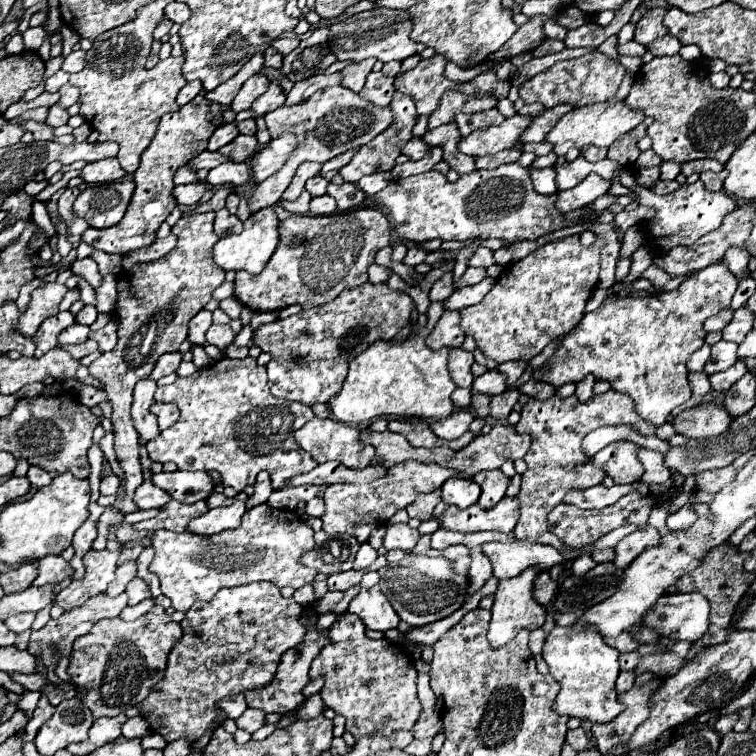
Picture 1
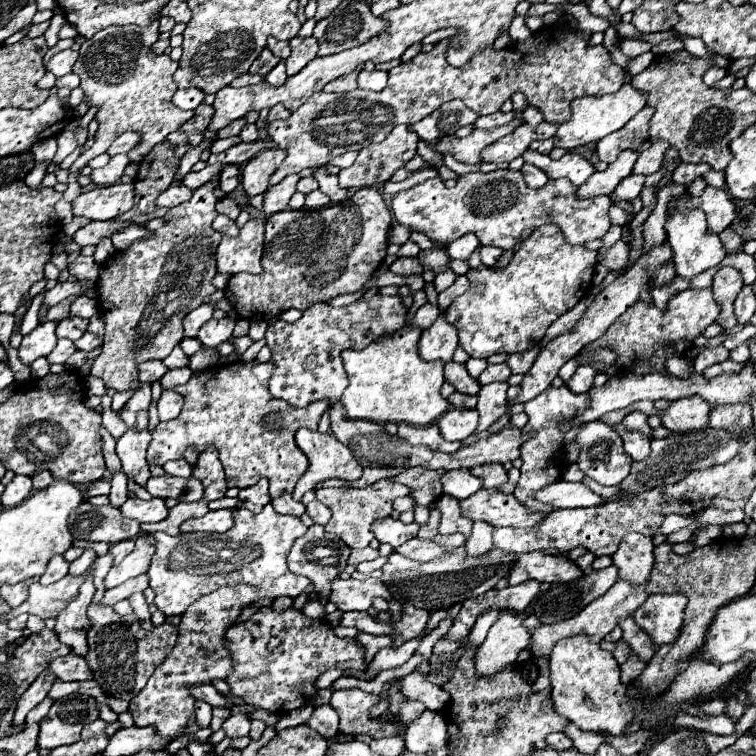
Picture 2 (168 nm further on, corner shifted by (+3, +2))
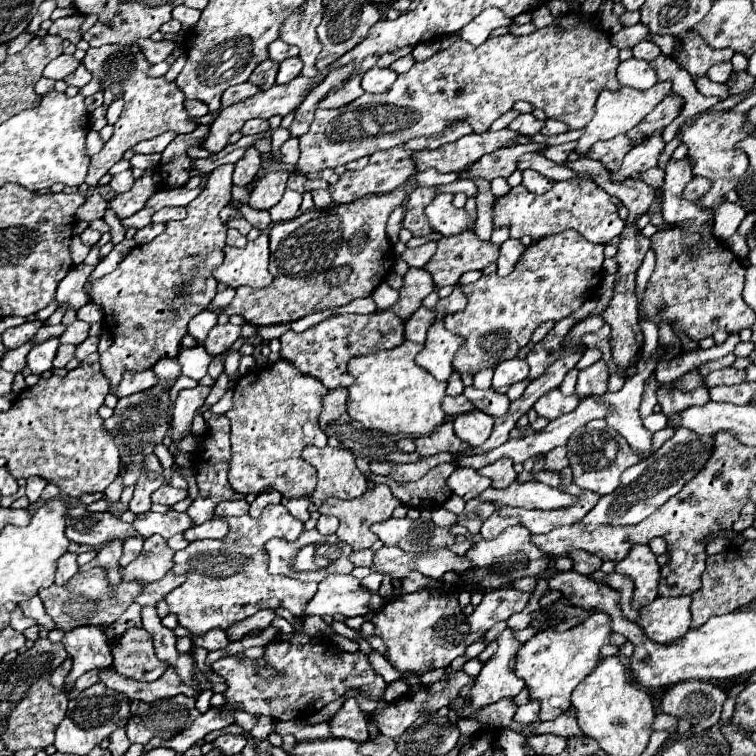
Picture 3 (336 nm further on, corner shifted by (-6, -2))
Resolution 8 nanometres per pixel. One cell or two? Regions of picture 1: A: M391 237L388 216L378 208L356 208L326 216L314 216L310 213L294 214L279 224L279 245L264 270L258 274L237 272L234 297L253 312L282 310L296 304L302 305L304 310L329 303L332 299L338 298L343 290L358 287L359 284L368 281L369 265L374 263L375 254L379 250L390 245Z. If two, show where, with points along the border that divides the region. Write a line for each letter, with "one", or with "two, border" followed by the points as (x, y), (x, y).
A: one

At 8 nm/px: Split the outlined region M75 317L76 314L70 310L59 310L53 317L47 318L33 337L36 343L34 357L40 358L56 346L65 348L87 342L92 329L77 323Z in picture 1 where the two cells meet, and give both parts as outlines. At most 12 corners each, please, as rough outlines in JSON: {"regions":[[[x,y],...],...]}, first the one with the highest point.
{"regions":[[[59,310],[47,318],[33,337],[34,357],[58,346],[59,334],[76,314]],[[73,323],[59,334],[58,346],[85,343],[90,326]]]}

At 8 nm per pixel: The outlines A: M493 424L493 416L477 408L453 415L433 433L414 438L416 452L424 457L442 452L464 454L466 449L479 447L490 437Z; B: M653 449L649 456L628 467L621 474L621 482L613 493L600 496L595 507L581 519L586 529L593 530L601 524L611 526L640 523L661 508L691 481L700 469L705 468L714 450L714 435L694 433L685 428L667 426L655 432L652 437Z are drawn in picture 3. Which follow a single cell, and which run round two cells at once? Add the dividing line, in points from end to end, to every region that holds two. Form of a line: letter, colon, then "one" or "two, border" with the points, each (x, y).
A: two, border (451, 418), (453, 431), (470, 446)
B: two, border (675, 430), (658, 449), (652, 452)

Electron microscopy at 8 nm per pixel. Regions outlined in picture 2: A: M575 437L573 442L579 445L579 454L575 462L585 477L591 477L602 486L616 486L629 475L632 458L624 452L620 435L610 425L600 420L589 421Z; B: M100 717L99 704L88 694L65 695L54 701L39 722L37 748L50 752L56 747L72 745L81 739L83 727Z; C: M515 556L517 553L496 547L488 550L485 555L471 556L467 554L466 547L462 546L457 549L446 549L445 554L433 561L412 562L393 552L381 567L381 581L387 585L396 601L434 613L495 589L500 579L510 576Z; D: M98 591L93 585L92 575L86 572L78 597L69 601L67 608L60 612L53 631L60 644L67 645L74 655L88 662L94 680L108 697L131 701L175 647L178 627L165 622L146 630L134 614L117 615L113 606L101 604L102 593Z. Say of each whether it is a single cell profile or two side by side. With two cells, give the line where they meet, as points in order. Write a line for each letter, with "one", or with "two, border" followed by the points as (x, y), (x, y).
A: one
B: one
C: one
D: two, border (98, 592), (92, 597), (86, 610), (92, 624), (86, 632), (88, 649), (84, 657)

